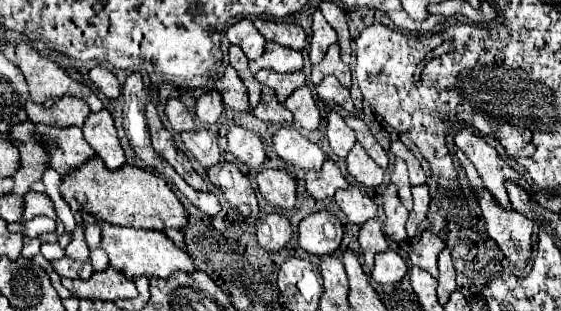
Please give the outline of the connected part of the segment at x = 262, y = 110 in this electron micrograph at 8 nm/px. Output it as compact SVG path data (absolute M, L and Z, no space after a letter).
M263 87L261 101L255 107L253 115L267 123L293 123L291 113L287 113L287 109L275 99L275 93L271 91L271 87Z

